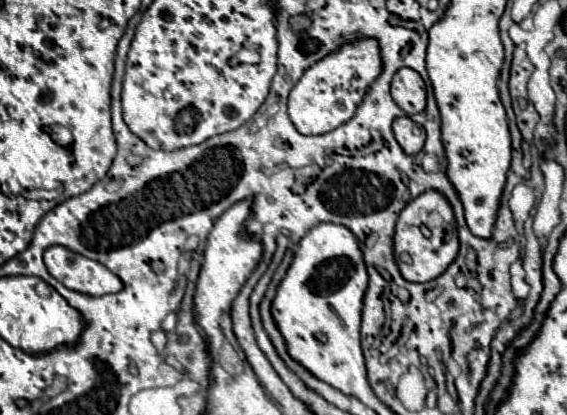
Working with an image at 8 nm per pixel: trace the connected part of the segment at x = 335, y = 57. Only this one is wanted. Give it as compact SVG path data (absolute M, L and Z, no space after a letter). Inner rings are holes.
M360 37L356 41L342 43L336 51L328 53L326 57L316 61L310 69L306 69L302 79L290 91L288 115L292 121L296 121L294 127L302 135L322 135L344 125L354 115L356 106L362 103L370 85L380 77L382 67L384 63L382 63L378 39ZM300 101L304 101L302 109L300 109Z

